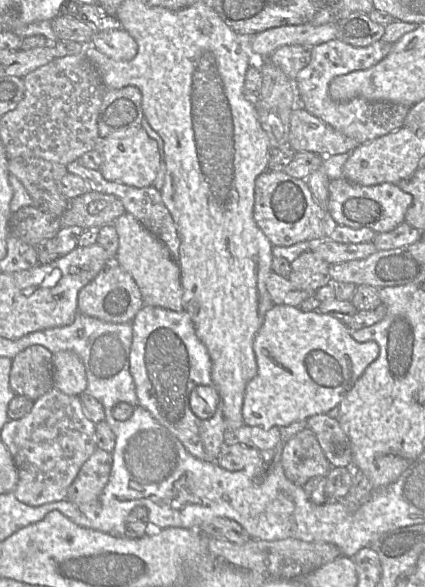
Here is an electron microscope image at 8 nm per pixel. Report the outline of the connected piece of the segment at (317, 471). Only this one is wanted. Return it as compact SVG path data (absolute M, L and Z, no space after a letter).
M308 427L286 442L281 463L286 477L299 486L304 486L315 476L326 477L332 468L314 432Z

